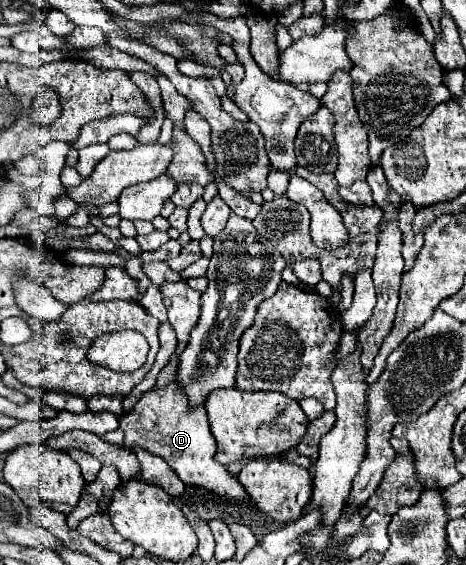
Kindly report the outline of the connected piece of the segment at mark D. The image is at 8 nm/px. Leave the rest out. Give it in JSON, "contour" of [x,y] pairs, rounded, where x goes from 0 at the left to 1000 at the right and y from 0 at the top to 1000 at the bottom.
{"contour":[[[365,678],[348,692],[318,692],[300,703],[300,710],[288,717],[283,727],[266,731],[258,742],[258,759],[240,766],[223,766],[215,777],[240,784],[240,788],[262,788],[262,791],[300,791],[322,798],[326,805],[348,809],[373,837],[412,862],[442,865],[472,883],[485,883],[494,890],[511,890],[524,897],[524,904],[545,908],[536,897],[536,880],[515,858],[515,851],[468,816],[459,816],[464,802],[464,781],[455,781],[451,766],[451,749],[442,738],[438,717],[425,724],[403,720],[403,706],[382,696],[382,678]]]}

